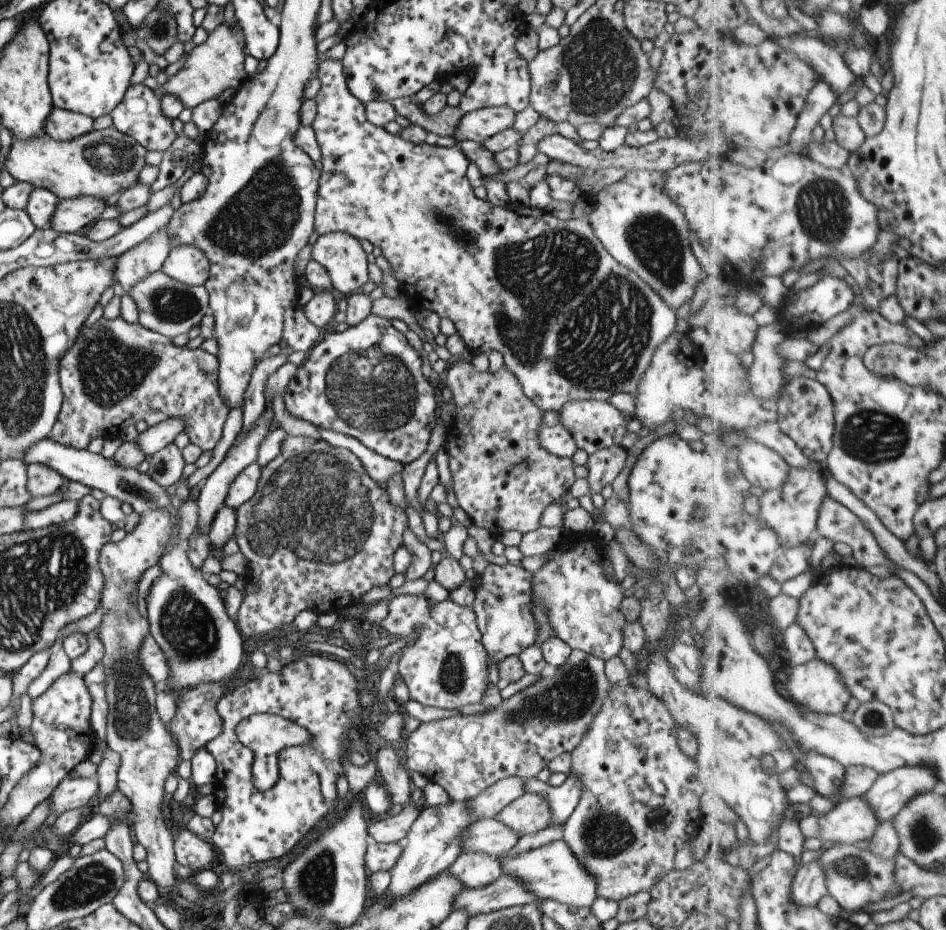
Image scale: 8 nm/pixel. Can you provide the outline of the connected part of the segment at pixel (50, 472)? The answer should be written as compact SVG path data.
M29 463L27 471L27 492L30 497L53 495L64 484L65 478L46 464Z

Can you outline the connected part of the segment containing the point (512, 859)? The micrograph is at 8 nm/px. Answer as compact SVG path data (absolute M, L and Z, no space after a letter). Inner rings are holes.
M563 840L551 842L522 854L506 853L504 856L499 856L498 860L503 874L524 882L524 888L540 900L552 899L570 907L582 908L590 907L597 899L598 880L578 862L574 852Z

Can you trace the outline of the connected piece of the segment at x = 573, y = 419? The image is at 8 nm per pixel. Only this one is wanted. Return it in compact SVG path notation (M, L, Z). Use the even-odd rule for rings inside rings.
M588 399L568 402L559 414L559 424L570 430L578 449L586 450L589 455L605 448L620 446L622 438L629 432L627 418L609 401Z

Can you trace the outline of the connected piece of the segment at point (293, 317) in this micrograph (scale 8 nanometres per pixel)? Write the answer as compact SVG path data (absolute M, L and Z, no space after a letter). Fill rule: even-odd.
M298 304L284 312L282 340L294 352L308 352L320 341L320 332L304 314L303 306Z

